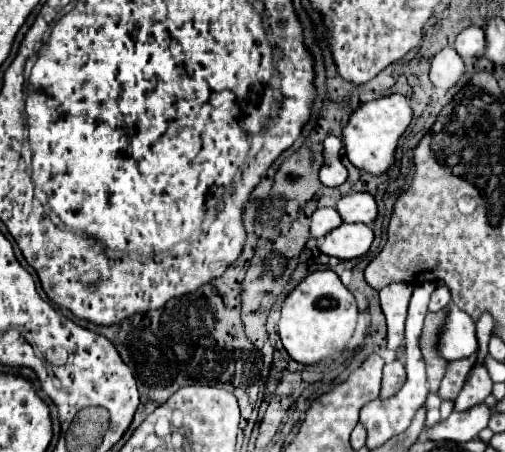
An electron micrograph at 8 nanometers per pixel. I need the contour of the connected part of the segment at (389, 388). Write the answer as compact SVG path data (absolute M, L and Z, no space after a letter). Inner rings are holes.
M394 359L384 365L384 377L382 377L382 389L380 389L380 399L388 399L394 393L400 391L400 387L406 381L406 371L402 361Z

